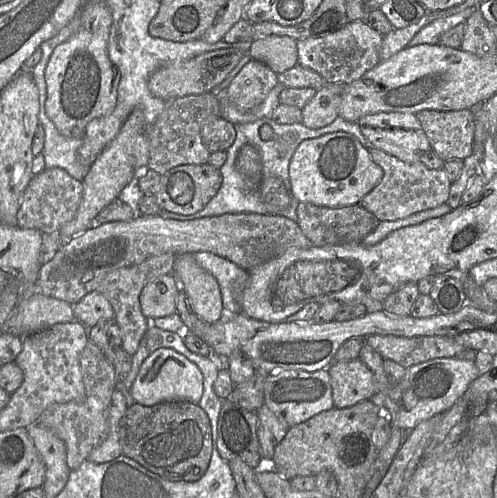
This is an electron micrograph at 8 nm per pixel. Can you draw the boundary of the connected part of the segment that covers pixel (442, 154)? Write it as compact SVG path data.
M473 109L457 111L422 110L415 115L422 125L431 149L444 161L463 160L474 152L475 113Z

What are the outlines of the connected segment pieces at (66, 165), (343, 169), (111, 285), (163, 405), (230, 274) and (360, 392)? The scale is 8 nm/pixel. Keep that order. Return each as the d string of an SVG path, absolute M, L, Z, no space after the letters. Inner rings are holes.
M45 105L39 115L39 124L45 131L44 148L41 154L46 168L64 169L70 176L82 182L89 171L89 167L84 166L77 156L83 142L82 138L70 138L60 134L47 116Z
M334 132L302 141L289 164L290 193L296 203L336 208L358 204L382 179L383 171L356 137Z
M162 253L151 256L146 260L131 266L116 269L103 279L96 291L102 294L111 304L114 321L120 328L122 335L122 348L133 356L139 348L140 342L149 328L149 320L143 315L140 307L140 293L144 286L156 277L173 274L175 255Z
M161 402L153 406L133 403L119 424L122 455L170 481L195 482L206 472L212 453L210 420L198 404Z
M210 252L193 254L196 262L218 282L224 315L241 313L240 295L248 281L248 271Z
M359 358L343 362L333 361L327 370L334 407L347 408L371 399L375 394L373 374Z

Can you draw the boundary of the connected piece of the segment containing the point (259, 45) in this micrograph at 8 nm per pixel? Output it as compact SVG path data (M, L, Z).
M269 35L254 39L248 54L277 75L298 65L297 41L288 36Z

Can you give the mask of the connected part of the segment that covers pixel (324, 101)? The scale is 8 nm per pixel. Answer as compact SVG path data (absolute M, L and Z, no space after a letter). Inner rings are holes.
M324 85L301 109L301 124L310 129L319 129L331 124L339 116L340 104L341 95Z

